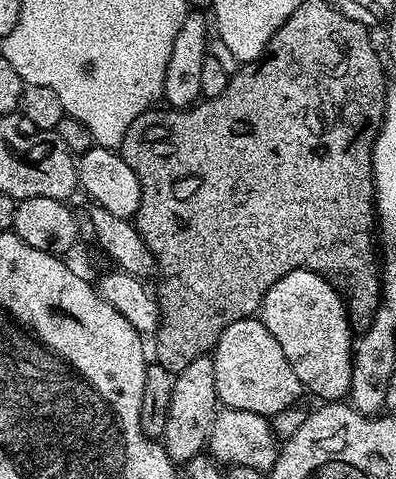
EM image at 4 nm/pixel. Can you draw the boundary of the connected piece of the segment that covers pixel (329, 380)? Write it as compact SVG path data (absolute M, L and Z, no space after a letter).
M307 268L289 272L264 294L260 319L268 326L268 334L280 342L284 358L309 395L319 396L322 402L338 402L349 393L353 368L350 318L341 291L325 276Z

